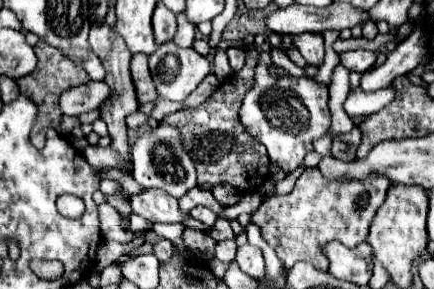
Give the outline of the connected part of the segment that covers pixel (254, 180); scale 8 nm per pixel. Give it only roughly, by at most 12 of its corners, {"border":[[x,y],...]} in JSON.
{"border":[[246,65],[200,107],[160,121],[178,127],[198,185],[240,193],[268,179],[266,147],[238,119],[254,83]]}

